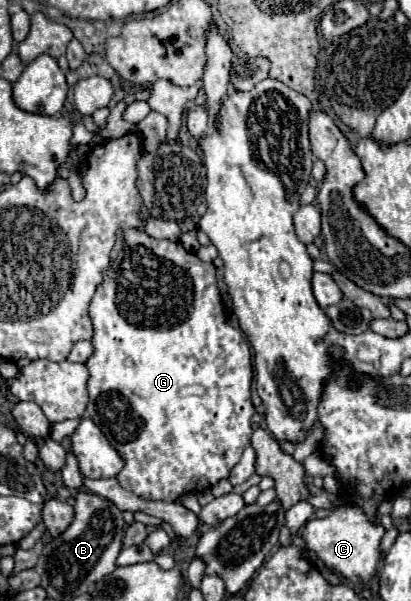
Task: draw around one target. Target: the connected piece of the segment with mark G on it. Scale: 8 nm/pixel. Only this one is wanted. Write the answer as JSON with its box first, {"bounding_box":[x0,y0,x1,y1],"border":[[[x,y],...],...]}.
{"bounding_box":[86,230,254,502],"border":[[[122,230],[118,232],[116,246],[112,250],[112,264],[104,272],[104,280],[100,288],[96,290],[96,296],[92,298],[90,304],[90,316],[94,322],[94,354],[92,360],[86,362],[90,370],[88,378],[88,394],[90,402],[86,408],[86,418],[92,418],[94,424],[104,432],[104,436],[110,440],[110,444],[124,456],[126,464],[116,476],[118,482],[134,492],[136,496],[148,498],[148,500],[166,500],[174,502],[182,494],[198,494],[204,490],[210,490],[210,486],[218,484],[222,478],[228,478],[230,470],[240,462],[242,450],[250,444],[250,434],[252,434],[252,416],[254,416],[254,406],[250,400],[250,384],[252,384],[252,354],[246,336],[232,328],[226,322],[226,310],[216,286],[216,268],[212,264],[204,264],[196,258],[196,254],[184,250],[180,242],[170,242],[170,240],[156,240],[148,236],[142,230]]]}

